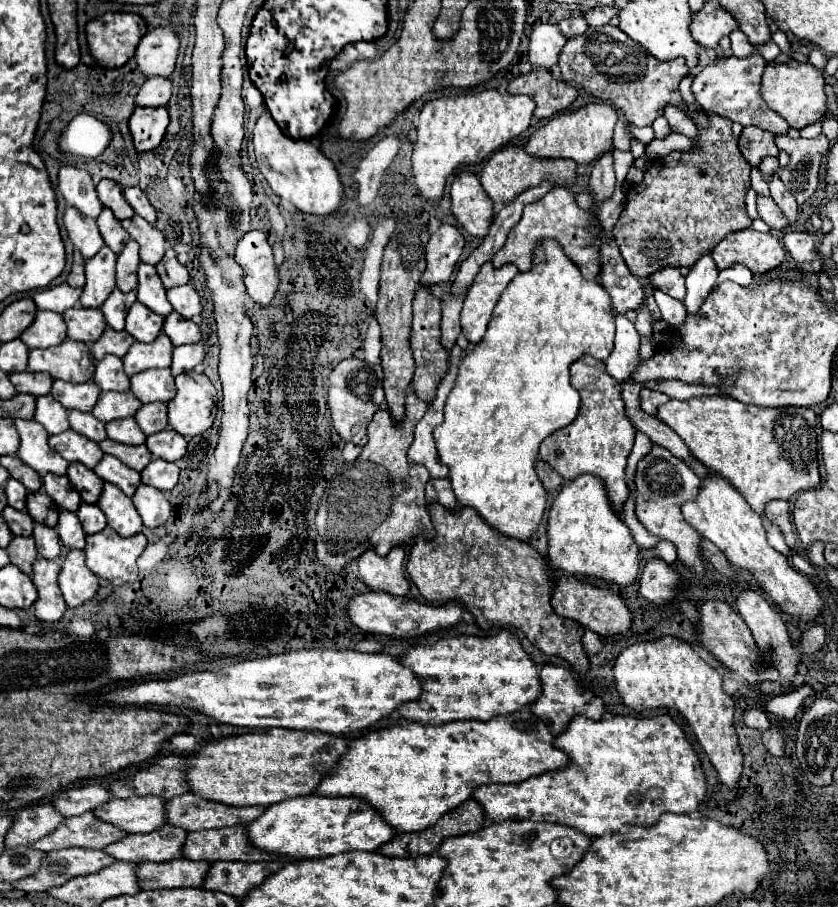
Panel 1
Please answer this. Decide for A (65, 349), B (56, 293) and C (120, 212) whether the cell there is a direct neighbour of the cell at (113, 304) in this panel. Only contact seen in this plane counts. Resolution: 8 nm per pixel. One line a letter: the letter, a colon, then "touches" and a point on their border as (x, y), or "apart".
A: apart
B: apart
C: apart

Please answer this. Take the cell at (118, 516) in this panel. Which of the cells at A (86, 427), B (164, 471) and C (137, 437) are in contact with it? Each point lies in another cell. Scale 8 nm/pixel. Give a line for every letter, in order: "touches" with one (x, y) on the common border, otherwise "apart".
A: apart
B: apart
C: apart

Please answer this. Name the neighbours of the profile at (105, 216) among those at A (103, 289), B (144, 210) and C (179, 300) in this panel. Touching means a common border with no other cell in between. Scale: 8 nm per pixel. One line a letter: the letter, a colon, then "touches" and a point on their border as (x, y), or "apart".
A: touches (111, 249)
B: apart
C: apart

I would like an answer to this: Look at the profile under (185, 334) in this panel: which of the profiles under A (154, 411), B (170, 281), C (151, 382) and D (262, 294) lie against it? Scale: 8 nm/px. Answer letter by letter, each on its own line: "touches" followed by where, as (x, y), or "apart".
A: apart
B: apart
C: apart
D: apart

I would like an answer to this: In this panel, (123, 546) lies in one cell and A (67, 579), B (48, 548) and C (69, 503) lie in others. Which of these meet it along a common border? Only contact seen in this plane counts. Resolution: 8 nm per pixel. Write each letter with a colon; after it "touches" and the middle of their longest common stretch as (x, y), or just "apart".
A: touches (88, 567)
B: apart
C: apart

